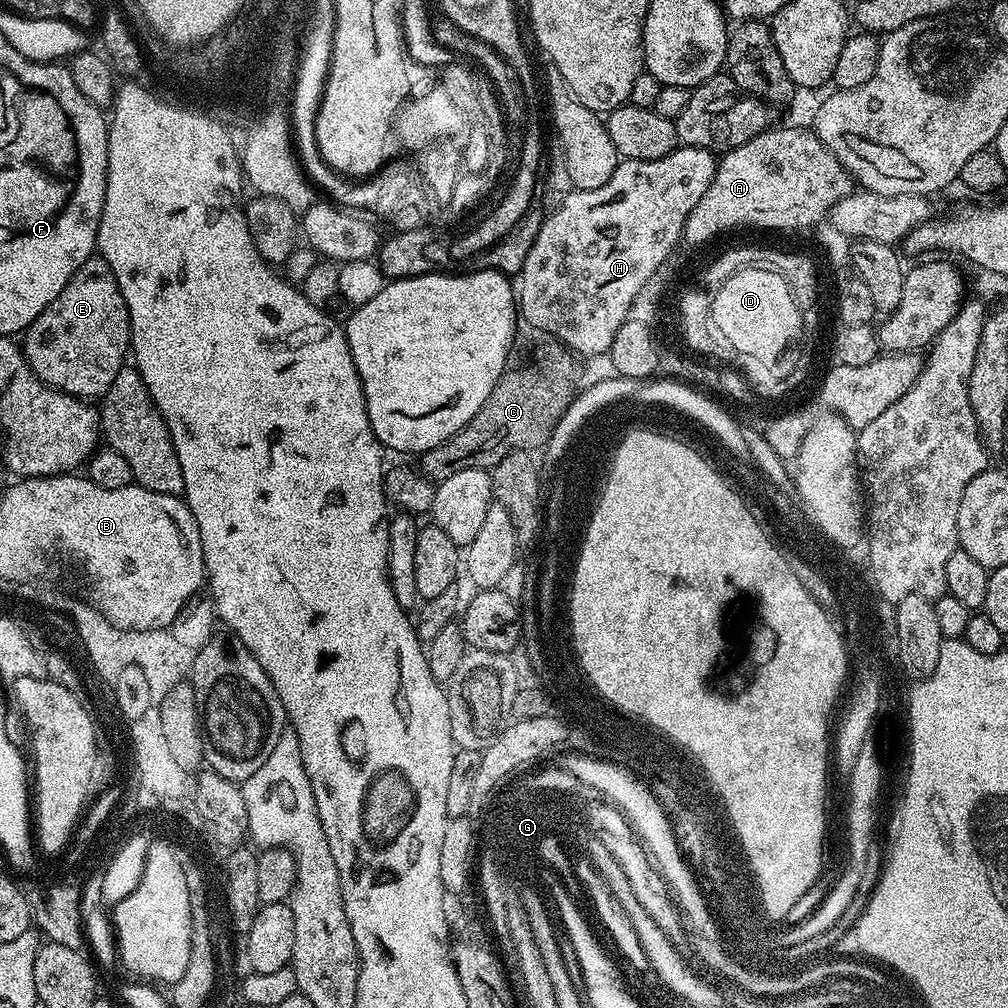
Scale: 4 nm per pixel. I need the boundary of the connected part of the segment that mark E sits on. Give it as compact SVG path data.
M94 254L86 258L70 282L62 286L62 294L58 294L58 298L54 298L54 302L50 302L50 306L46 306L46 310L42 310L42 314L38 314L38 318L34 318L34 322L30 322L30 326L24 329L22 351L34 375L49 388L57 388L59 392L92 402L110 390L110 382L114 382L114 378L118 378L118 370L125 367L131 339L128 307L122 298L122 290L118 290L114 270L110 270L106 258Z

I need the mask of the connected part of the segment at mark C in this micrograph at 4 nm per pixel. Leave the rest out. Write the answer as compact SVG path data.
M548 342L545 348L537 350L532 364L505 371L494 390L490 390L490 398L482 402L482 410L478 410L478 414L474 414L474 418L470 418L462 430L446 438L446 442L419 453L419 471L429 480L439 482L450 478L450 474L458 474L458 470L490 470L496 464L497 457L484 456L487 452L503 454L523 448L543 449L552 431L558 426L559 419L566 414L567 408L577 396L576 363L577 357L563 344Z

